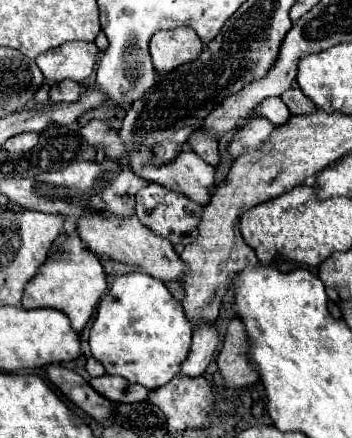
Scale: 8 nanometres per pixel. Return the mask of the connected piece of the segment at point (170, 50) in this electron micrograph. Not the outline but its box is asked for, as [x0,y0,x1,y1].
[150,27,202,73]

